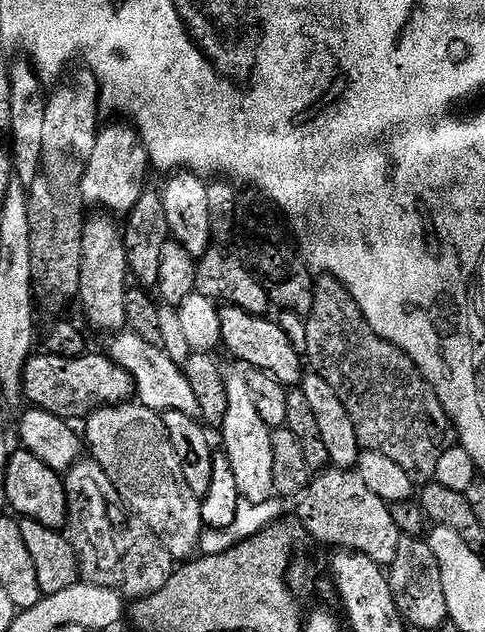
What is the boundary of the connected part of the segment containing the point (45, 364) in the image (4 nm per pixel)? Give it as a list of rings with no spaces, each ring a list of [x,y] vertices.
[[[50,354],[39,355],[32,355],[23,375],[23,394],[28,405],[68,422],[76,422],[79,419],[82,421],[99,408],[126,404],[132,399],[135,383],[127,371],[112,362],[110,355],[84,354],[72,360]]]

